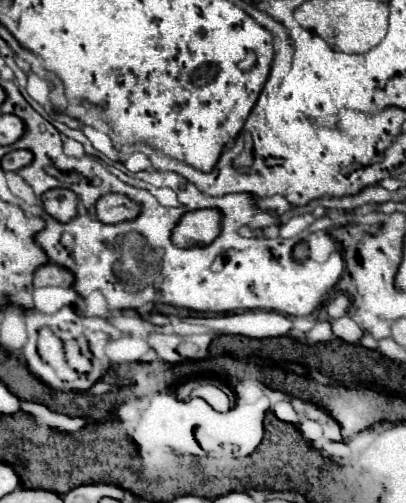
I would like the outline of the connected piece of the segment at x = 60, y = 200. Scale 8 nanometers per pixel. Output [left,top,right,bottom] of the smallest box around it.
[42,188,78,222]

